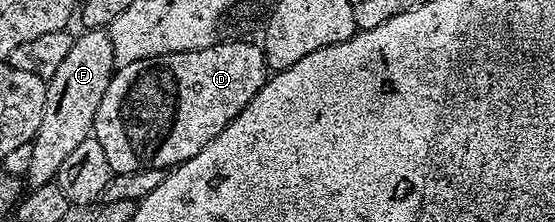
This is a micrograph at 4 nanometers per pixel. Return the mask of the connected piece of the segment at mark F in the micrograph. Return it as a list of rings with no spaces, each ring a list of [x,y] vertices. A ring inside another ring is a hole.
[[[84,29],[82,33],[83,35],[75,38],[73,48],[69,48],[65,61],[57,68],[57,72],[53,72],[53,76],[46,79],[45,112],[41,112],[41,128],[35,133],[31,145],[33,160],[29,160],[29,168],[25,175],[26,181],[31,181],[32,187],[56,181],[56,174],[61,168],[62,162],[72,155],[76,147],[80,147],[82,141],[92,137],[95,128],[95,113],[101,104],[101,96],[105,96],[105,88],[109,88],[111,76],[117,69],[113,56],[113,44],[106,29]]]

